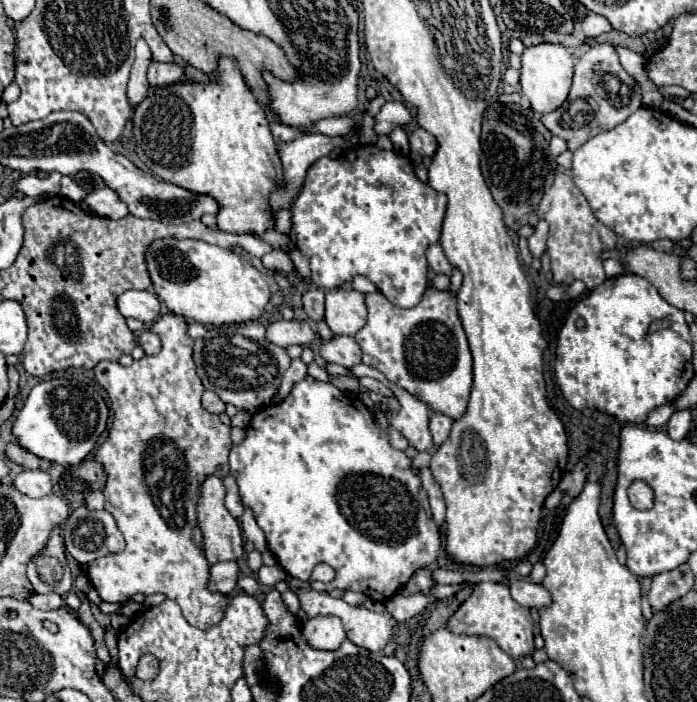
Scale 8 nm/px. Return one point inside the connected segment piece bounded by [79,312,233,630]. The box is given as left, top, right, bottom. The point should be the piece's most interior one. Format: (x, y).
(162, 444)

